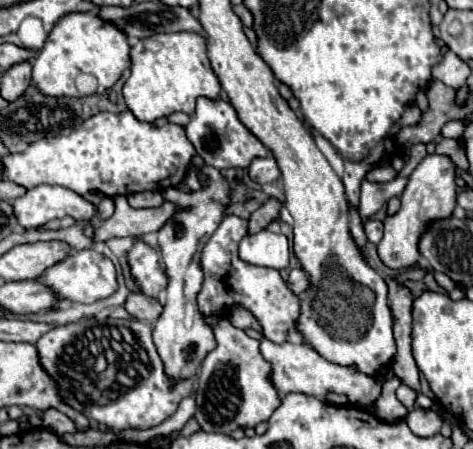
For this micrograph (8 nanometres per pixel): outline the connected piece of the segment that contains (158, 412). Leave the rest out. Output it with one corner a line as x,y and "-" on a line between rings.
84,318
74,324
56,326
56,330
50,330
48,334
44,334
44,338
40,338
36,348
42,366
48,370
48,374
52,374
52,378
56,378
64,402
70,404
74,410
82,412
86,418
96,420
98,424
108,426
112,430
156,426
170,418
176,412
180,400
190,396
194,390
192,378
168,378
168,374
164,372
164,362
152,342
152,326
140,320

